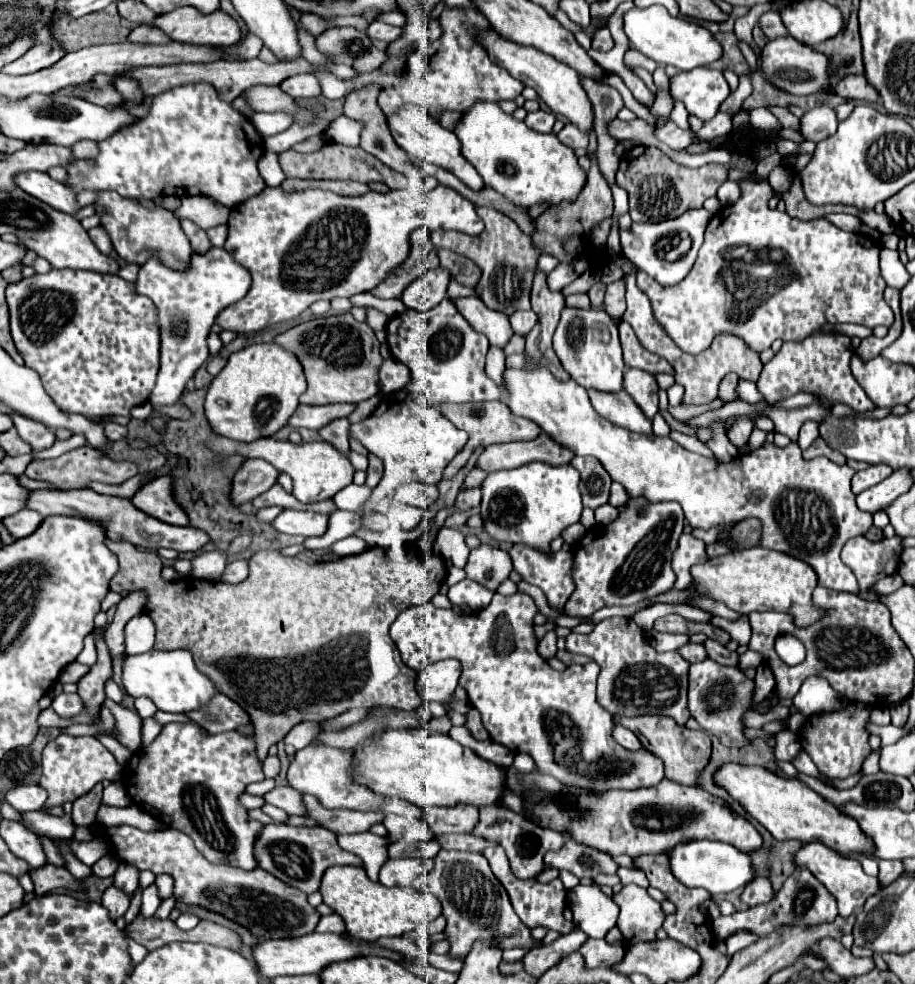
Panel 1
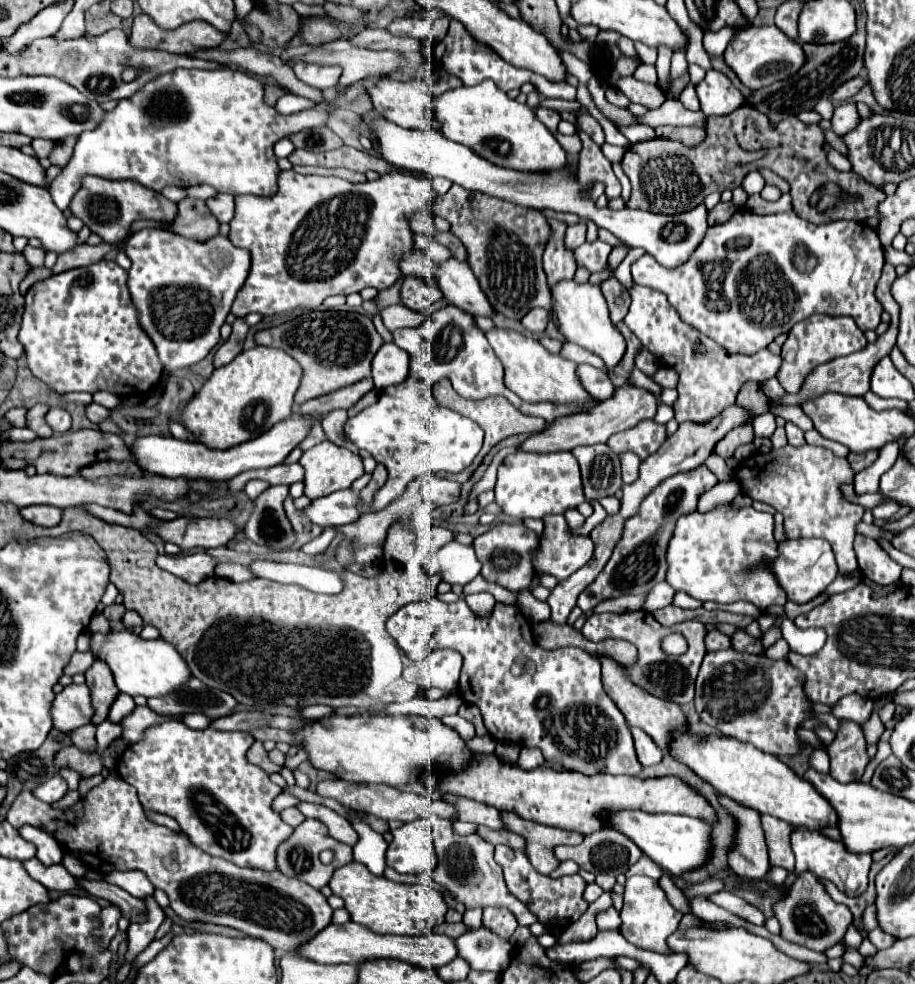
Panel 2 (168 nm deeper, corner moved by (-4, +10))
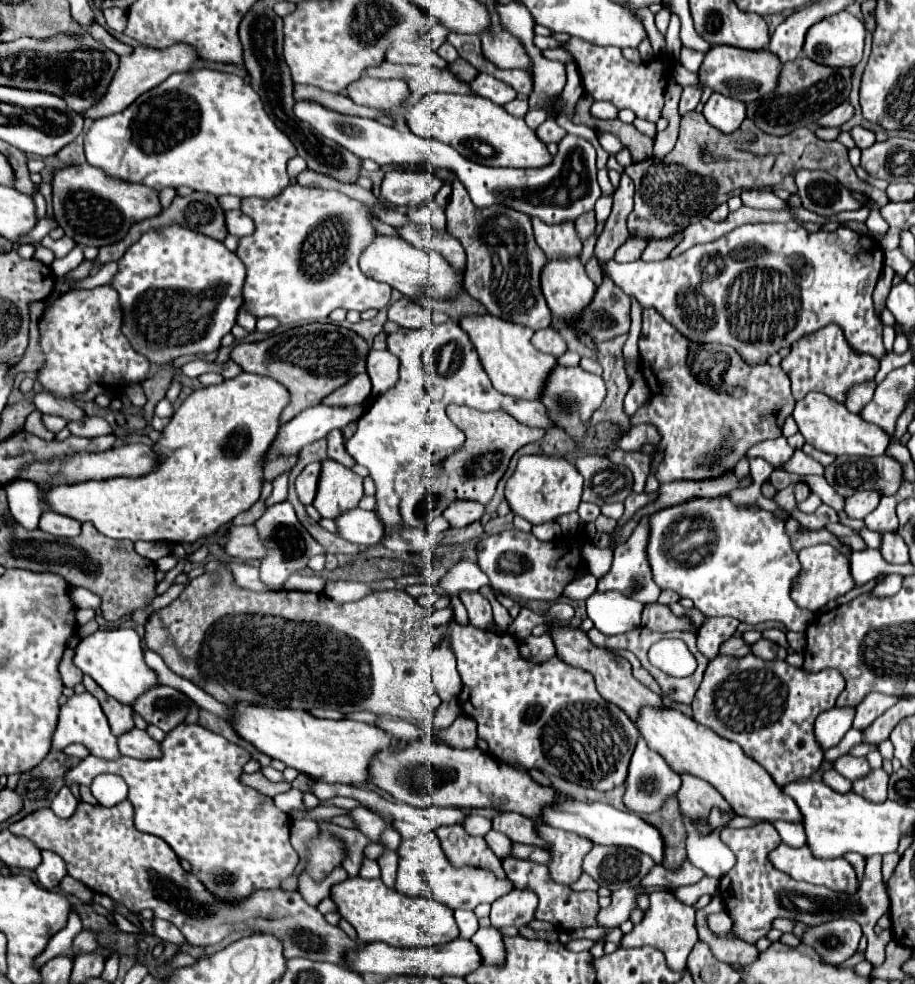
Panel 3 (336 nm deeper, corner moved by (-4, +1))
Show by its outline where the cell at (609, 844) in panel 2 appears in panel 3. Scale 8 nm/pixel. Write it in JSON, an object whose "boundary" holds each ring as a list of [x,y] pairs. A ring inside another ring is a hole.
{"boundary":[[[594,845],[584,859],[584,871],[610,891],[616,891],[622,885],[638,885],[654,865],[652,857],[646,857],[646,853],[638,853],[638,849],[630,847]]]}

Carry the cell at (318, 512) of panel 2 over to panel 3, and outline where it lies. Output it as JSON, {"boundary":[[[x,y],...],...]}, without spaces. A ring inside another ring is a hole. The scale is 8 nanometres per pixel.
{"boundary":[[[360,507],[340,515],[336,519],[340,537],[356,545],[376,545],[384,537],[384,525],[376,517],[374,511],[364,511]]]}

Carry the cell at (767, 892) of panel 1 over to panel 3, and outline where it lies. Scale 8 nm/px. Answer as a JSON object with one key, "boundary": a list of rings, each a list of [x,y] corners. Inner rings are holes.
{"boundary":[[[682,773],[682,787],[676,797],[680,801],[680,809],[694,823],[706,819],[706,813],[712,809],[712,805],[720,807],[722,811],[732,809],[708,781],[702,781],[690,773]]]}

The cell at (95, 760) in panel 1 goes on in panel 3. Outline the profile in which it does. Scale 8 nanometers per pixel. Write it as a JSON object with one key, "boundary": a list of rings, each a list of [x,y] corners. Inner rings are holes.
{"boundary":[[[132,729],[124,735],[118,737],[118,747],[124,755],[134,757],[134,759],[154,759],[154,757],[162,757],[162,749],[160,743],[154,741],[146,731],[140,729]]]}

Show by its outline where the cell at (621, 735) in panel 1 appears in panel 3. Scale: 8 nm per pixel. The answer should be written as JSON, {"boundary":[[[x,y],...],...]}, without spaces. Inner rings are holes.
{"boundary":[[[638,739],[638,745],[634,749],[628,777],[626,777],[626,793],[624,793],[624,805],[628,811],[634,813],[654,813],[662,809],[662,805],[674,797],[680,789],[680,775],[670,769],[670,765],[664,761],[664,757],[656,751],[652,751],[642,739]]]}

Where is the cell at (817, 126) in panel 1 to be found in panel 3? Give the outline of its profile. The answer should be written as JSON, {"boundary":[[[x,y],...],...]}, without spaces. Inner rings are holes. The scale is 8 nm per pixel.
{"boundary":[[[854,127],[850,133],[852,133],[852,137],[854,137],[854,141],[856,141],[856,145],[860,149],[868,149],[876,141],[876,135],[872,131],[868,131],[868,129],[862,129],[862,127]]]}

